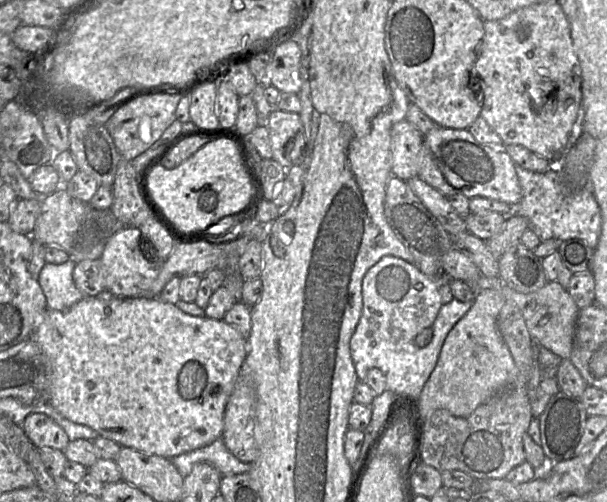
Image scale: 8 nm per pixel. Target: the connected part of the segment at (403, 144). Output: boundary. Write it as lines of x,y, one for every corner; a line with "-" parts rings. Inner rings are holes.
408,121
391,128
392,175
404,181
418,177
422,164
423,133

